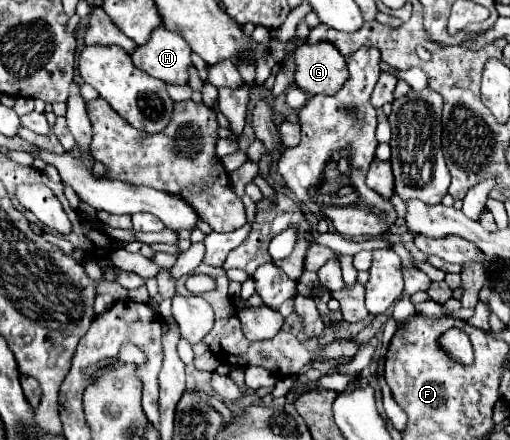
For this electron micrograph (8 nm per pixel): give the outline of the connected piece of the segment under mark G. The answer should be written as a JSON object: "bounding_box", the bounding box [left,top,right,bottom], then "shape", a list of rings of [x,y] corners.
{"bounding_box":[294,43,348,95],"shape":[[[304,43],[294,53],[294,83],[310,95],[332,95],[348,79],[348,67],[332,43]]]}

